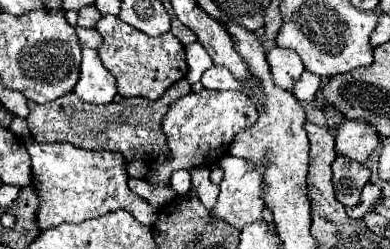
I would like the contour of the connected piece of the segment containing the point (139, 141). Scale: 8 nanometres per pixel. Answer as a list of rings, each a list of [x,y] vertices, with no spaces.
[[[186,78],[174,82],[162,98],[158,100],[146,100],[146,98],[124,98],[120,102],[110,104],[88,104],[80,100],[74,92],[68,92],[52,102],[36,104],[28,100],[28,126],[30,134],[36,142],[70,142],[78,148],[86,150],[112,150],[120,152],[126,162],[134,160],[148,160],[148,164],[156,162],[158,158],[170,158],[170,148],[166,144],[164,132],[160,130],[160,122],[164,114],[168,112],[168,106],[178,100],[180,96],[186,96],[190,92],[190,82]]]

